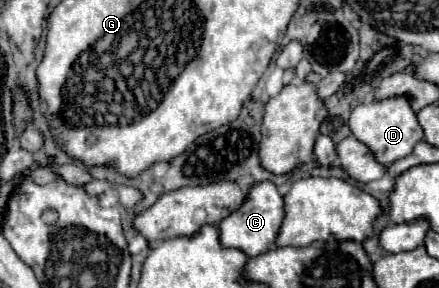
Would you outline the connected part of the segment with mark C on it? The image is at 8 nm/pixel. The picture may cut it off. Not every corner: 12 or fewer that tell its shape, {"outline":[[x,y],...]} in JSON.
{"outline":[[272,182],[254,184],[218,222],[220,244],[256,256],[284,218]]}

